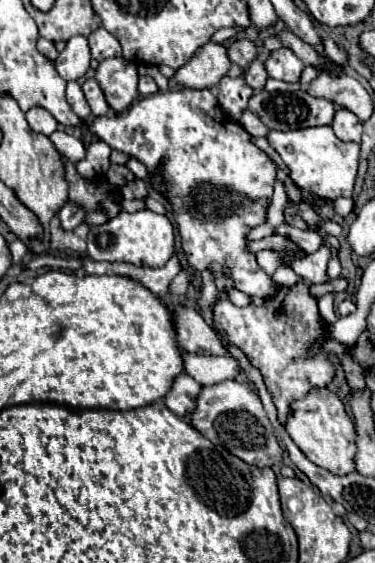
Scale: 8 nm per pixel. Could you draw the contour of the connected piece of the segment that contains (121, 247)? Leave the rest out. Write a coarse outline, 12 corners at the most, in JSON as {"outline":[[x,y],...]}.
{"outline":[[119,212],[91,226],[93,260],[163,266],[175,250],[167,216]]}

